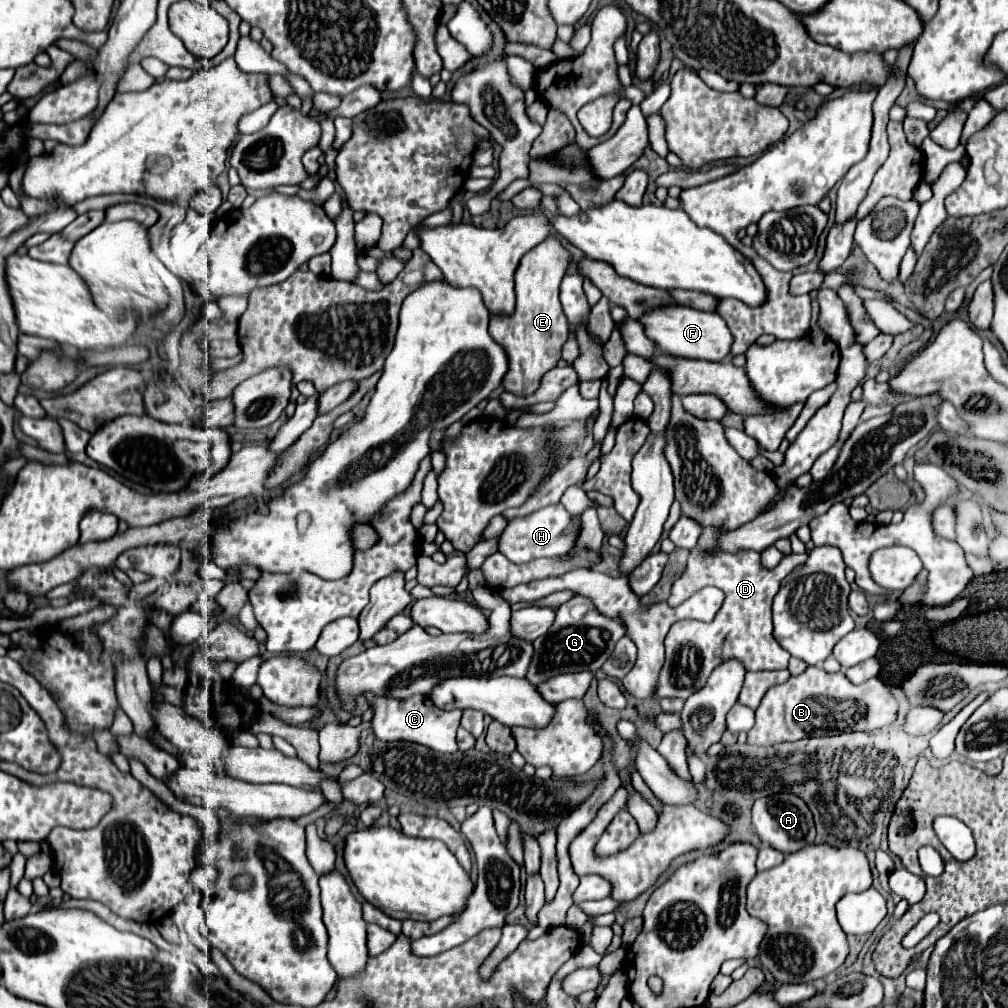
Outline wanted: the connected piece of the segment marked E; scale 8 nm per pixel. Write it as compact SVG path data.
M545 239L531 249L515 271L517 307L509 317L491 317L489 333L499 343L509 359L509 371L503 377L505 391L527 397L535 393L541 379L561 361L561 349L569 339L569 323L559 303L559 283L567 271L569 253L555 239Z

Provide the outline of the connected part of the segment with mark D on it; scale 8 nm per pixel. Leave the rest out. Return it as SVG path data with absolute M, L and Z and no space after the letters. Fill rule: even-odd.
M703 527L697 545L691 549L687 567L679 579L673 581L669 599L687 599L695 591L715 585L725 591L725 603L717 611L715 619L709 623L683 619L671 625L665 639L665 663L661 667L655 693L651 699L665 697L681 697L687 699L695 691L699 691L713 667L717 667L723 659L737 657L745 663L747 671L771 671L771 669L787 669L789 653L779 647L773 637L771 623L771 601L779 591L781 581L801 563L805 563L807 553L803 555L787 555L777 567L765 569L761 565L761 553L753 549L743 549L737 553L725 553L717 549L717 539L723 533L721 527Z

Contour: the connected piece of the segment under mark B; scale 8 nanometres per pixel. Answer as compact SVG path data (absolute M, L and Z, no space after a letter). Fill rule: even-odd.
M807 667L801 675L789 677L783 685L775 685L765 693L759 709L755 711L755 725L747 733L747 743L769 747L843 731L873 731L893 723L895 717L897 701L891 697L889 687L877 677L867 683L853 685L841 671L827 673L821 667Z

